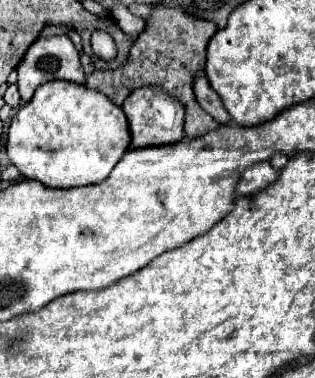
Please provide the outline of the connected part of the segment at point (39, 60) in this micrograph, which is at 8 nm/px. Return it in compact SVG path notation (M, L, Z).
M51 36L51 38L39 38L31 44L31 48L27 50L27 54L23 56L19 68L19 94L21 94L21 100L23 102L29 102L35 88L39 84L45 84L49 80L69 80L69 82L75 82L75 84L85 84L85 70L81 66L81 60L79 60L79 52L77 48L73 46L73 42L67 38L67 36Z

